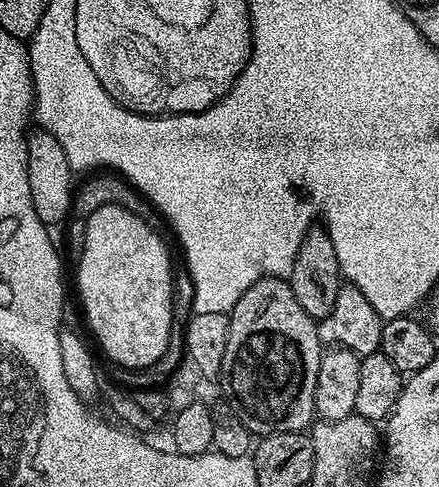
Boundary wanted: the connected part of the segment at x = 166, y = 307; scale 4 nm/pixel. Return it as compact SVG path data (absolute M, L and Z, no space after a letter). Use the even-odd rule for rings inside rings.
M117 205L98 207L98 211L94 211L94 215L90 215L85 220L84 250L78 256L80 266L76 269L76 285L80 288L80 301L84 304L84 313L88 316L88 325L92 328L92 333L96 336L97 343L104 348L104 353L110 360L117 361L120 365L125 365L123 368L128 371L147 369L149 365L153 365L155 361L162 359L162 355L168 346L168 341L172 337L172 279L174 268L172 269L172 261L168 258L168 249L164 246L163 239L148 224L149 222L145 218L136 213L126 211Z

